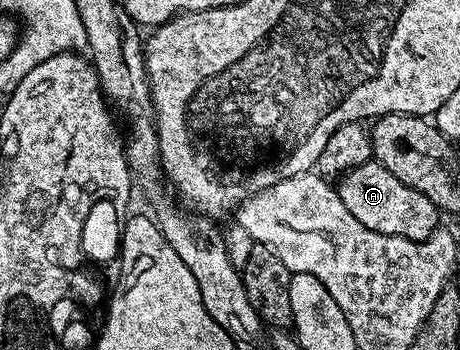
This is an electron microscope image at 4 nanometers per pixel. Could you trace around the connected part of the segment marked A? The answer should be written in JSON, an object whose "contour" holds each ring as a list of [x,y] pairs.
{"contour":[[[375,159],[351,169],[337,182],[336,188],[344,207],[348,207],[348,211],[352,211],[352,215],[356,215],[356,219],[360,219],[364,227],[377,233],[427,241],[439,228],[440,210],[428,196],[400,182]]]}

